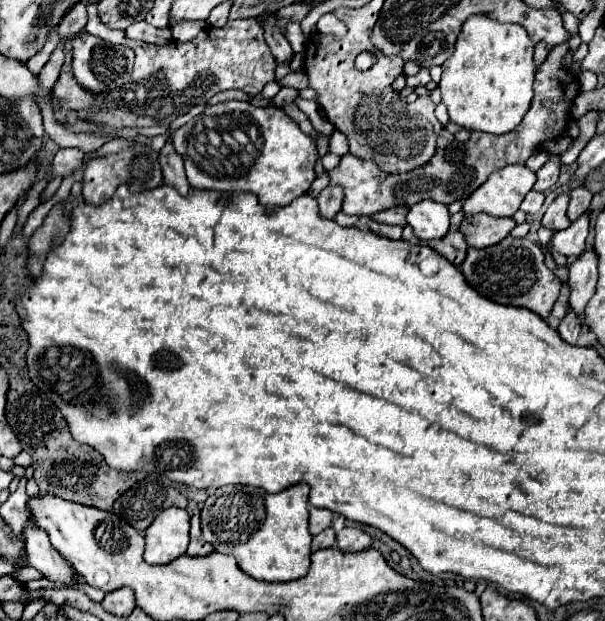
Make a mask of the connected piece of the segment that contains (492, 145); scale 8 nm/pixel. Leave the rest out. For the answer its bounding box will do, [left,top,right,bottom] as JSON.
[327,43,581,217]

